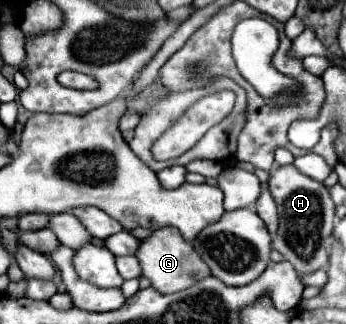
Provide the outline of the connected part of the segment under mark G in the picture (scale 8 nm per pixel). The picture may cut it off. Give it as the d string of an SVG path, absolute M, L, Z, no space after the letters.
M159 228L155 232L151 232L145 240L141 240L137 252L135 252L143 276L151 280L151 286L163 294L173 294L179 292L183 288L189 288L191 284L203 280L203 276L211 274L207 264L203 264L203 260L199 260L199 254L195 252L193 244L183 240L183 236L175 230L175 228Z

